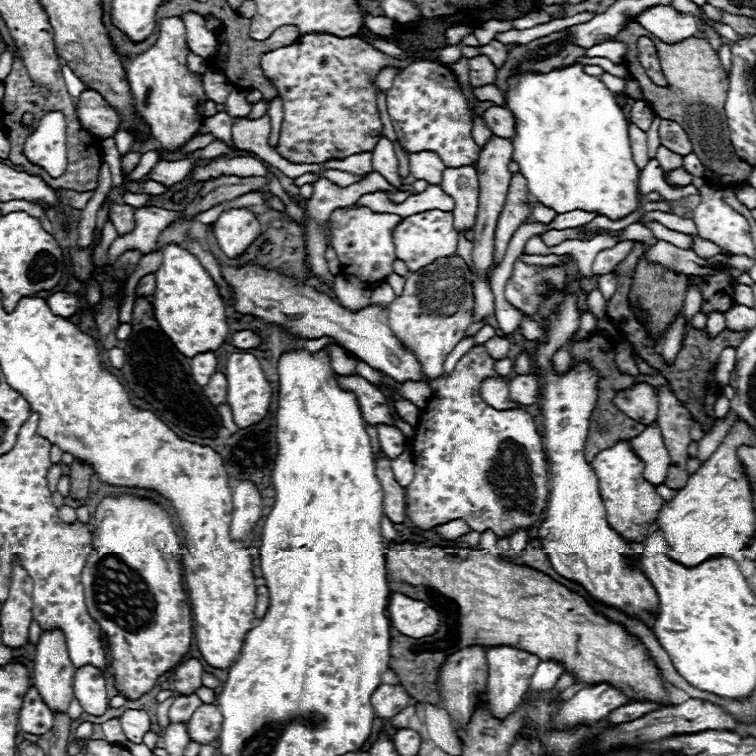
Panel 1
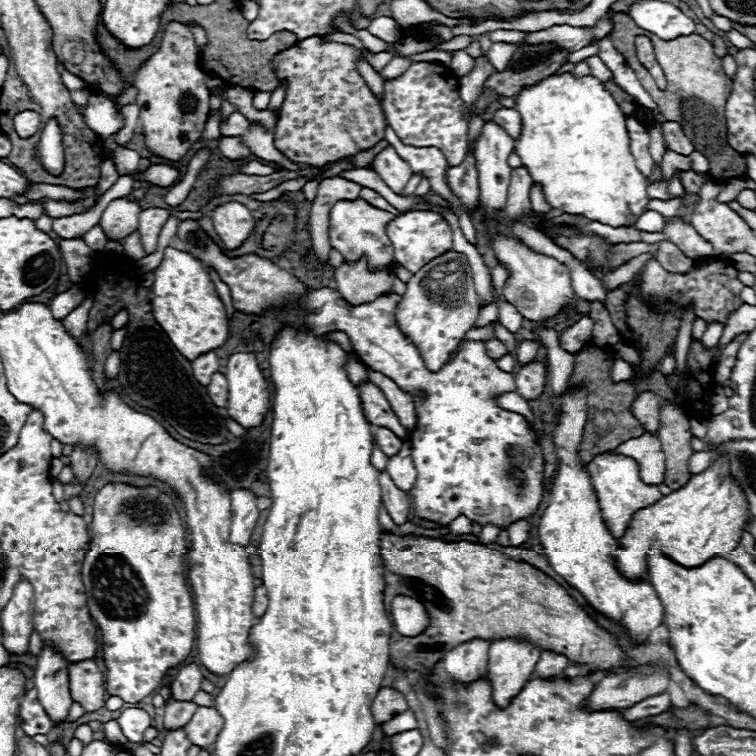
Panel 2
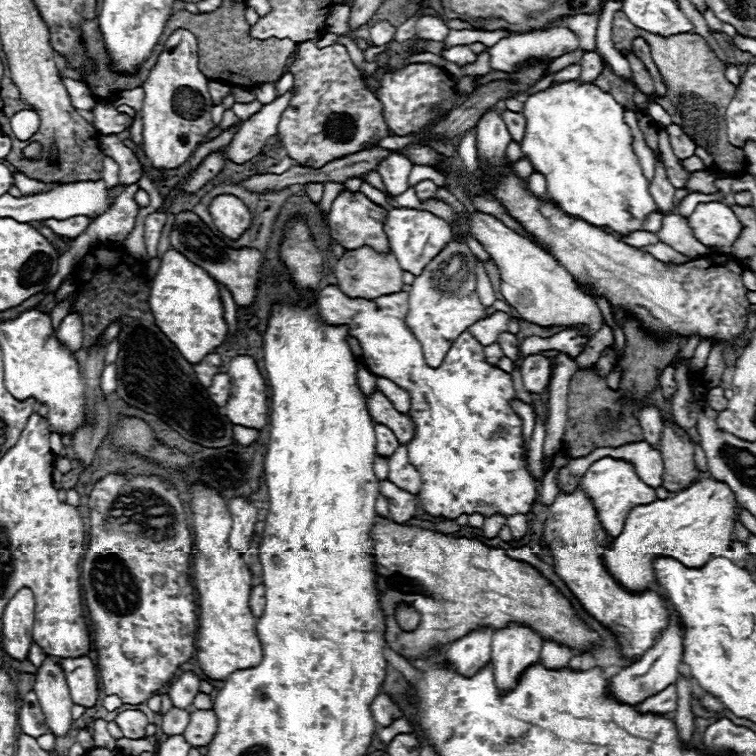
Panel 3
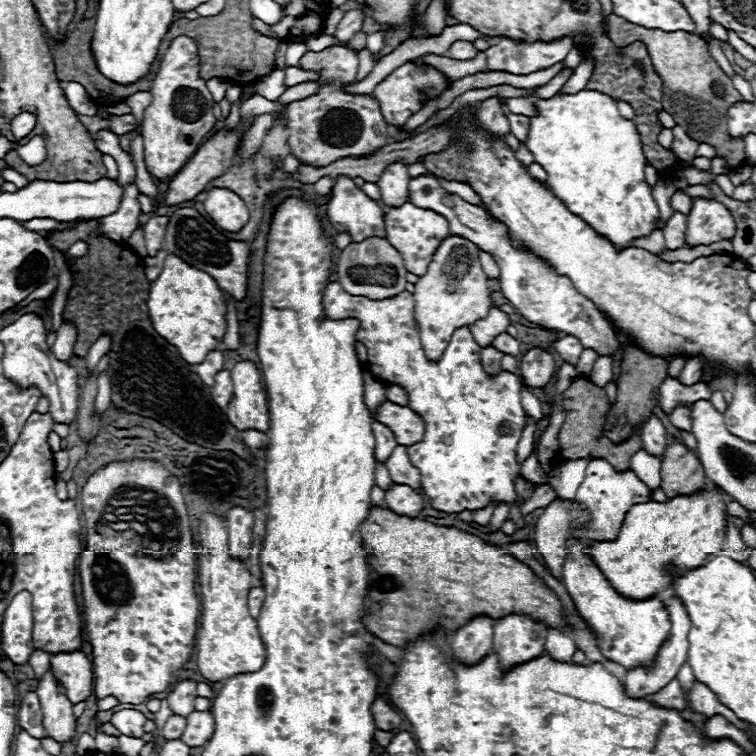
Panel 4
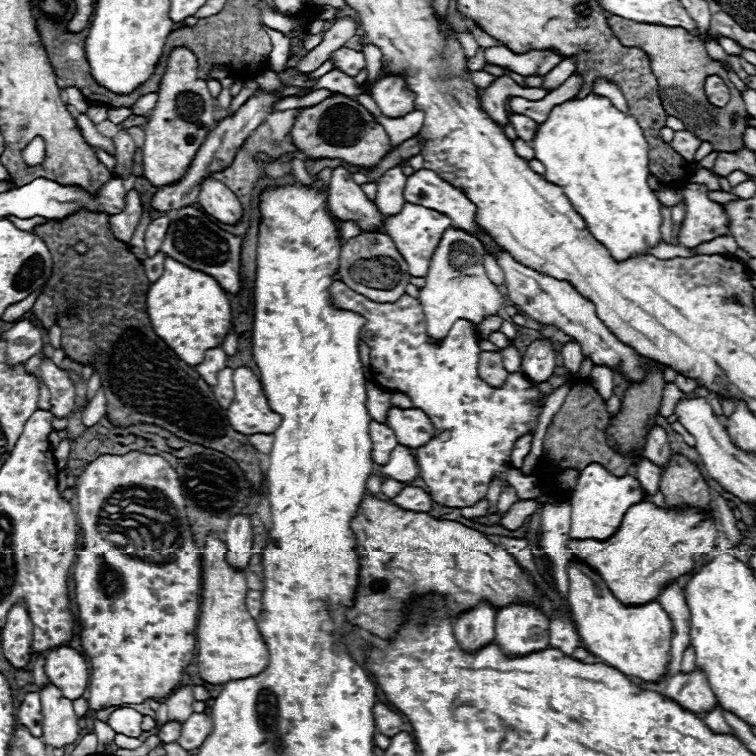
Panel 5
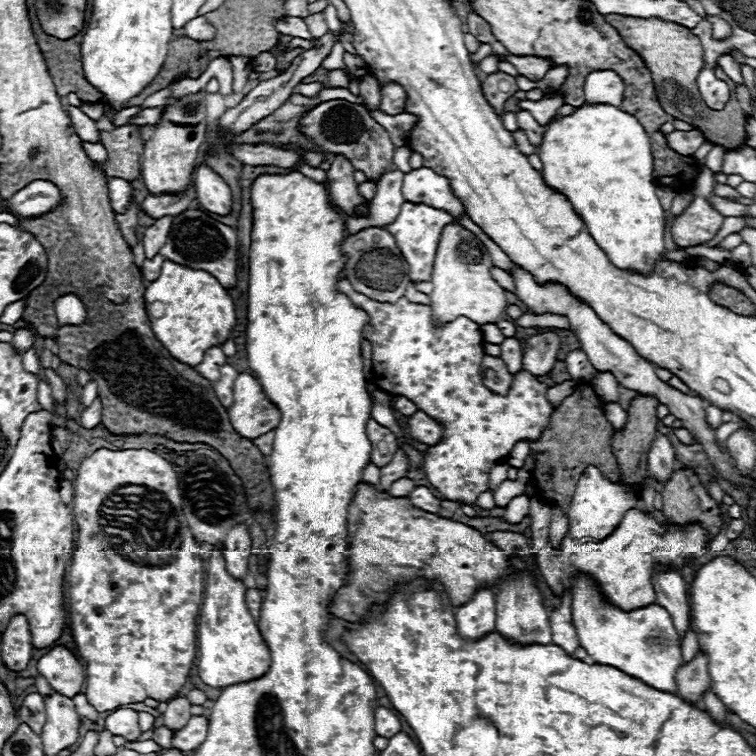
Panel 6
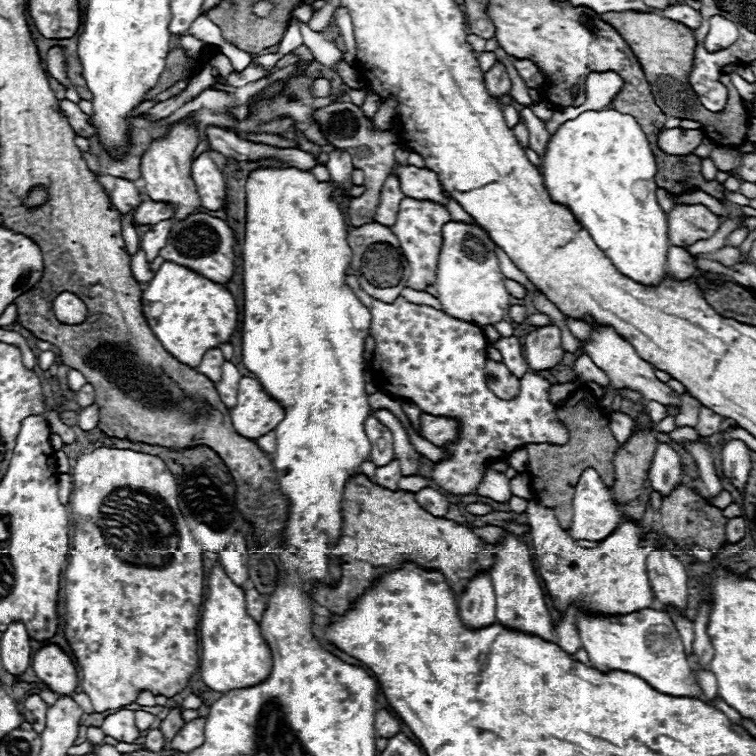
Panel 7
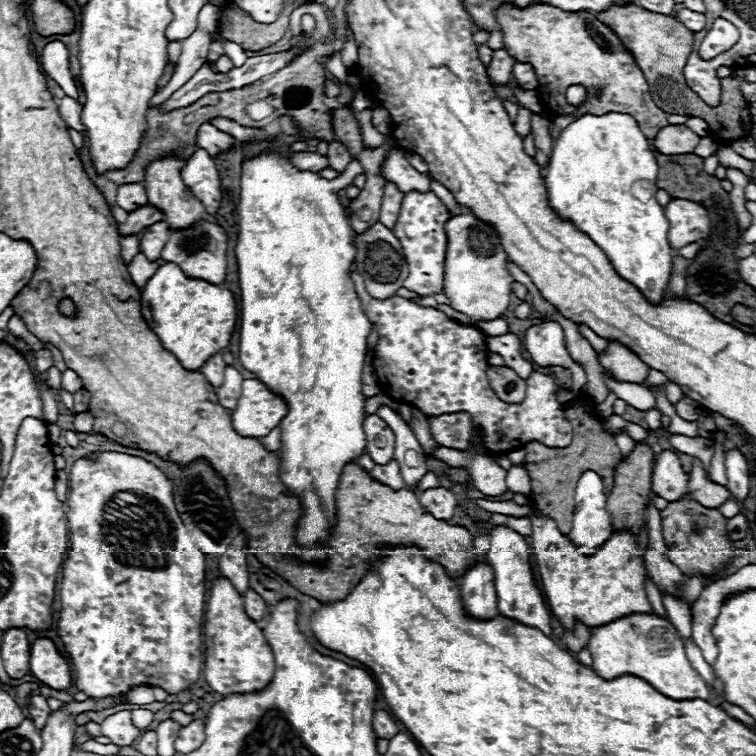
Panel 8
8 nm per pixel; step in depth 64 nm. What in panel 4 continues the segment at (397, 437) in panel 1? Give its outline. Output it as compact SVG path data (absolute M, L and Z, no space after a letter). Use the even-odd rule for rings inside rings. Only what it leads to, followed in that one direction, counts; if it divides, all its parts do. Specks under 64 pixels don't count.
M372 422L374 428L374 438L376 438L376 448L374 448L374 456L378 462L386 462L388 456L392 454L392 450L398 446L392 430L380 422Z

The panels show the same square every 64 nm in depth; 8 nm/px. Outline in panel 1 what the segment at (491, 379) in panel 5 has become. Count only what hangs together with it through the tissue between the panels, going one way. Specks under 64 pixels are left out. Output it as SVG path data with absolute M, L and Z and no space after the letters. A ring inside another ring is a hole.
M494 336L494 338L490 338L490 340L484 344L484 348L486 348L486 352L488 352L494 360L502 360L502 358L506 358L506 354L508 354L508 350L510 350L510 342L508 342L508 338Z

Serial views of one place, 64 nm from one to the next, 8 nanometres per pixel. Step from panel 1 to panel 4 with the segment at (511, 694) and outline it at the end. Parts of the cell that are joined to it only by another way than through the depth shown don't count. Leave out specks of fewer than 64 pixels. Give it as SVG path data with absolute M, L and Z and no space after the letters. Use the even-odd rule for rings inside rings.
M506 616L494 624L494 652L500 660L502 670L512 670L516 664L524 664L542 656L546 642L546 626L532 622L528 616Z

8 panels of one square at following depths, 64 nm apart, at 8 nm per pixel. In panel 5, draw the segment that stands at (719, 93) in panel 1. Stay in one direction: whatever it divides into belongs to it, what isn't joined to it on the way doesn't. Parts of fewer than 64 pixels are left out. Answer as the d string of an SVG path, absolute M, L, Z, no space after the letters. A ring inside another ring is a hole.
M608 16L608 26L624 46L638 46L650 56L652 72L658 78L660 98L668 116L676 116L678 120L682 120L686 130L694 132L702 142L710 142L716 152L738 152L744 148L744 140L742 140L744 124L740 122L732 126L730 122L732 112L744 112L744 100L740 92L734 88L734 84L726 80L724 68L708 56L704 42L698 36L692 36L684 28L662 28L660 24L638 24L632 20L622 20L620 16ZM712 74L720 76L730 88L730 102L724 108L710 104L710 100L706 98L704 82Z

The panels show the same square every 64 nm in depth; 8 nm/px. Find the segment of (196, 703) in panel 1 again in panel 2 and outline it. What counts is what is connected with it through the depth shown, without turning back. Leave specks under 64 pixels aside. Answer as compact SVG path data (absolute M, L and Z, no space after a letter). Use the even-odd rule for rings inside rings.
M194 700L190 702L170 702L166 706L166 716L164 716L164 728L170 730L170 728L184 728L192 714L196 712L198 704Z

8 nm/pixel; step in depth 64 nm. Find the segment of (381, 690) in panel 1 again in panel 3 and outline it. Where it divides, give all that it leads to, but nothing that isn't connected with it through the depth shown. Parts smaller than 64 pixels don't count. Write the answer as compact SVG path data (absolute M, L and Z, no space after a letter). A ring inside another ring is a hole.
M382 692L376 696L376 700L372 702L372 716L376 720L378 726L388 726L392 724L396 718L400 718L404 712L402 708L392 700L390 694Z

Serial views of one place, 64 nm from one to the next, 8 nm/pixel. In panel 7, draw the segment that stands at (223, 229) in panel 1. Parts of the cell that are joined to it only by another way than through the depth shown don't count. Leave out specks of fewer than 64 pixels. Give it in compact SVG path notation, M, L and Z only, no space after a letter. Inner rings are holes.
M202 154L192 164L192 180L206 210L222 210L226 202L226 180L208 154Z

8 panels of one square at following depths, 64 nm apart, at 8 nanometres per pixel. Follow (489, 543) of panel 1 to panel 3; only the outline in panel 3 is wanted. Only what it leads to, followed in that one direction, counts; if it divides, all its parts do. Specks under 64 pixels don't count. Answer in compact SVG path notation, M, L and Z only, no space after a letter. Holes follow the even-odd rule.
M492 516L492 518L488 518L488 520L484 522L484 526L482 526L484 536L486 536L486 538L496 538L498 532L500 532L500 528L502 528L504 524L506 524L506 520L504 520L502 516Z

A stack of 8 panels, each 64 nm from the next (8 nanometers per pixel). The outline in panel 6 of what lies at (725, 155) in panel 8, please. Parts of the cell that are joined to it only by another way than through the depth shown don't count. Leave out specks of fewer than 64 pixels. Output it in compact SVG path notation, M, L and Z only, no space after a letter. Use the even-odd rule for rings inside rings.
M714 146L712 150L710 150L710 154L706 156L706 160L704 160L704 166L708 166L712 172L718 172L720 170L720 166L722 166L722 156L724 156L724 148L718 148L718 146Z

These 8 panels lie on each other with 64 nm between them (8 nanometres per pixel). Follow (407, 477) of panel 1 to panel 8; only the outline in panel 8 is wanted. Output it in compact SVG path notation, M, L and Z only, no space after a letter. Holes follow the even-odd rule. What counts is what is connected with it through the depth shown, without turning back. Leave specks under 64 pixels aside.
M390 460L390 464L384 464L384 466L376 464L374 470L370 472L370 476L374 480L378 480L380 484L390 486L392 490L400 490L404 486L404 480L400 476L400 468L398 468L398 462L396 460Z

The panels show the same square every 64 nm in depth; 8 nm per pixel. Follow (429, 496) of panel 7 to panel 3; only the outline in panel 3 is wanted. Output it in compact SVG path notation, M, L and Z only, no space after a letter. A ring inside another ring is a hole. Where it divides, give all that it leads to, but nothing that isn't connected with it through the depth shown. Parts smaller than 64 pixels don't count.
M380 480L380 492L390 504L390 516L394 522L404 524L414 516L414 510L418 506L416 496L410 492L402 492L396 484L390 480Z

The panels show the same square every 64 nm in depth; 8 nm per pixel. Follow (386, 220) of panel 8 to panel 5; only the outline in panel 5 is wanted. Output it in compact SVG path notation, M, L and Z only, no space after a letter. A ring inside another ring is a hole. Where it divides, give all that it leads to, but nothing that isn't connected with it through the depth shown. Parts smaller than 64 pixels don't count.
M394 166L384 172L384 176L376 182L378 184L378 196L374 204L378 204L378 210L382 216L390 216L394 212L400 212L406 204L404 200L404 188L406 188L406 174L400 166ZM346 221L341 223L339 227L339 235L342 242L345 242L359 234L360 228L355 222Z

